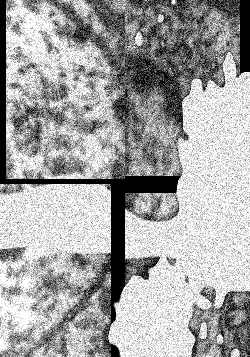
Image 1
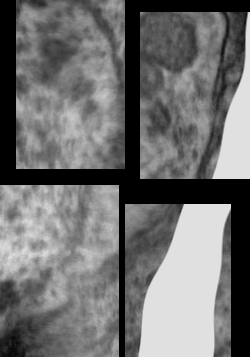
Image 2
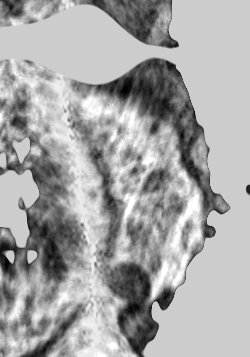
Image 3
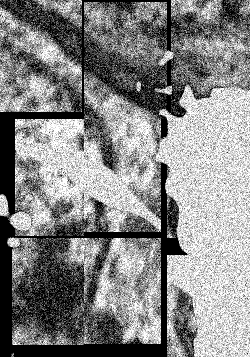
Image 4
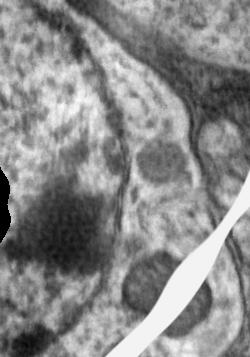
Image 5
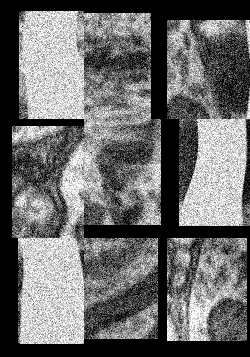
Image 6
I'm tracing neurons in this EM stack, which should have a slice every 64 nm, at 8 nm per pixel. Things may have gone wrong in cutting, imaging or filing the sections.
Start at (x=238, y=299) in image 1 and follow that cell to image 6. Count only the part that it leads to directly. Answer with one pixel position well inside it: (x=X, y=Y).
(x=184, y=256)

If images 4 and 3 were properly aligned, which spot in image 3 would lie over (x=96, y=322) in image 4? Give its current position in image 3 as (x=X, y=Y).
(x=120, y=274)

